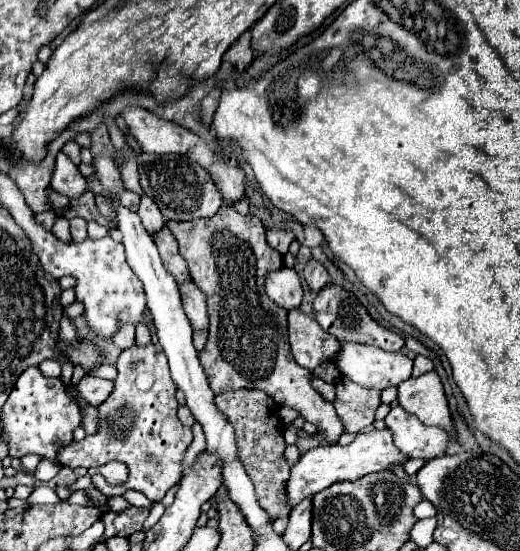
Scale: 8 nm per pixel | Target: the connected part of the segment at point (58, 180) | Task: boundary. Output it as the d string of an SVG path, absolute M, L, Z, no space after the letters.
M63 152L57 158L51 188L63 196L69 196L69 198L79 198L83 192L89 190L87 180L81 176L79 168Z

